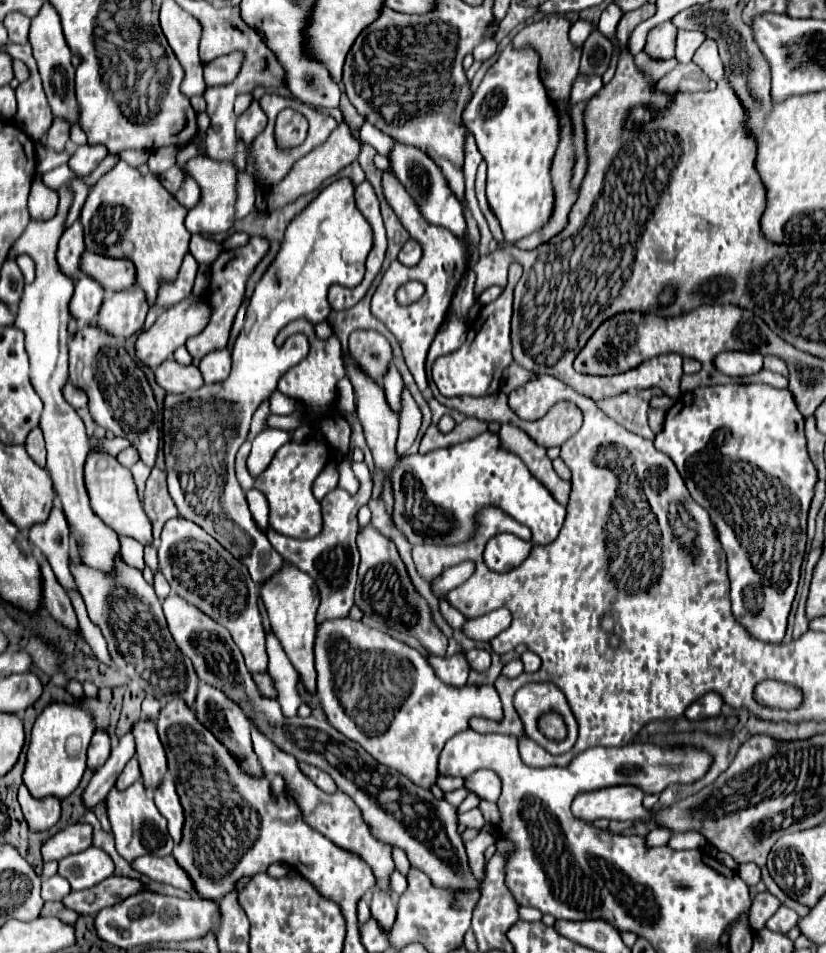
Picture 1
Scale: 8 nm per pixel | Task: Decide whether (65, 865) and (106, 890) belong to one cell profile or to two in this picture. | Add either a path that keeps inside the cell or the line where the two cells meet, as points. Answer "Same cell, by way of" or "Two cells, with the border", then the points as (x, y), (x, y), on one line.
Two cells, with the border (71, 891), (93, 888), (100, 884), (102, 880), (114, 875)

